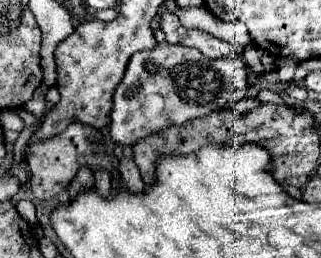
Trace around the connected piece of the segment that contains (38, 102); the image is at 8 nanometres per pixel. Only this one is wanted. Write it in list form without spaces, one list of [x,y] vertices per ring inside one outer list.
[[[41,84],[41,86],[37,88],[37,92],[33,94],[33,98],[25,104],[25,108],[31,110],[37,118],[41,118],[41,116],[43,116],[43,110],[45,110],[45,92],[47,92],[47,88]]]

